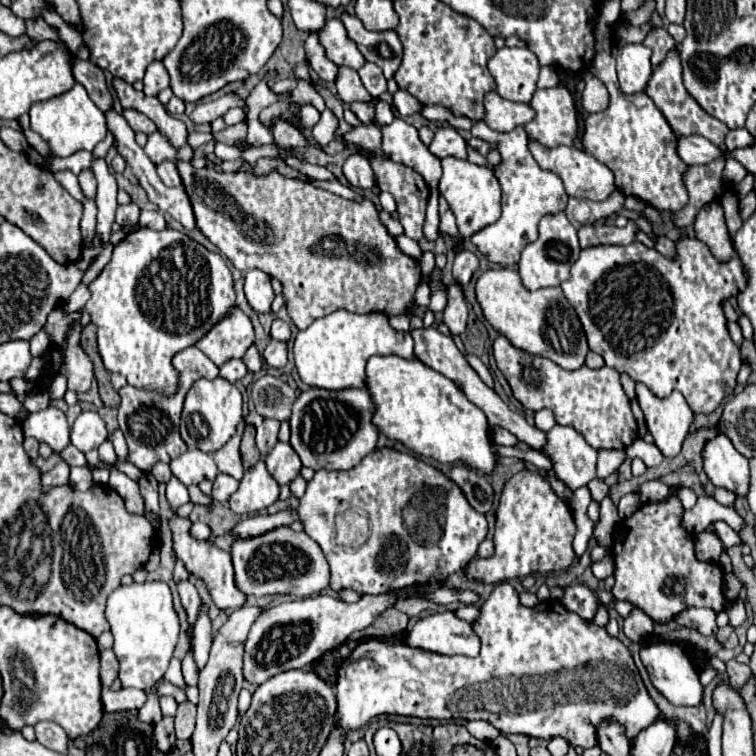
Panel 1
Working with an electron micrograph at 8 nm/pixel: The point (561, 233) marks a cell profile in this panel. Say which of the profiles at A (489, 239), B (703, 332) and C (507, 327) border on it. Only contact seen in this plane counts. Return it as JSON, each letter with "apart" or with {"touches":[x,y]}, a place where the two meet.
{"A":{"touches":[537,232]},"B":{"touches":[571,266]},"C":{"touches":[532,289]}}

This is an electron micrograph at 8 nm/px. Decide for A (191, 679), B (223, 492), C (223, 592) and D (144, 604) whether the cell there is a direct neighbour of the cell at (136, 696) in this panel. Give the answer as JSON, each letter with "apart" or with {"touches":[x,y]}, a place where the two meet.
{"A":"apart","B":"apart","C":"apart","D":{"touches":[134,687]}}

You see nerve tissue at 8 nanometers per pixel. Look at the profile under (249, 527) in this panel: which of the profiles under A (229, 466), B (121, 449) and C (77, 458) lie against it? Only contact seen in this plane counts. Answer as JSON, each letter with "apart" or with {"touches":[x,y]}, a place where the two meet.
{"A":"apart","B":"apart","C":"apart"}

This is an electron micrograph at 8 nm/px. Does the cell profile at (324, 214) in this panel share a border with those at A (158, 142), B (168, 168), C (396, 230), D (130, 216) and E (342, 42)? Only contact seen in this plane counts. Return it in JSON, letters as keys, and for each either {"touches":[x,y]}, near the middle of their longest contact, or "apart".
{"A":{"touches":[182,159]},"B":{"touches":[178,172]},"C":{"touches":[385,225]},"D":"apart","E":"apart"}

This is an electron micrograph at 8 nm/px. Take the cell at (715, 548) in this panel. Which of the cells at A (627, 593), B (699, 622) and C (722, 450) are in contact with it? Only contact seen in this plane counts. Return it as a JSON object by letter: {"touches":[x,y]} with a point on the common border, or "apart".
{"A":{"touches":[697,556]},"B":"apart","C":"apart"}

